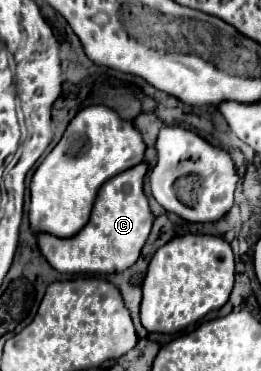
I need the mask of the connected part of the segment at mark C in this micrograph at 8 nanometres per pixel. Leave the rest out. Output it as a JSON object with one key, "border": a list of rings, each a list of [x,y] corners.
{"border":[[[142,162],[108,180],[98,192],[90,222],[74,238],[62,240],[56,236],[36,236],[44,258],[58,272],[64,274],[78,274],[78,272],[114,274],[130,268],[138,260],[140,250],[146,244],[154,224],[154,214],[150,212],[148,198],[144,196],[142,190],[146,170],[148,166]]]}

